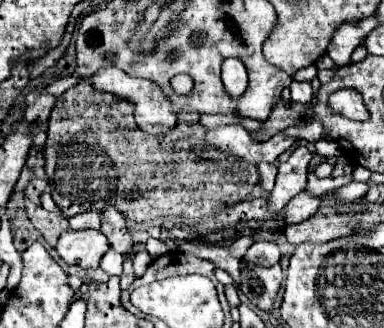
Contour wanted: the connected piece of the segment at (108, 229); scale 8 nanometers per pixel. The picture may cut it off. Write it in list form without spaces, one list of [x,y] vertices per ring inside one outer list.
[[[107,206],[101,214],[101,232],[107,236],[113,250],[121,254],[133,254],[133,240],[127,232],[125,218],[113,206]]]

